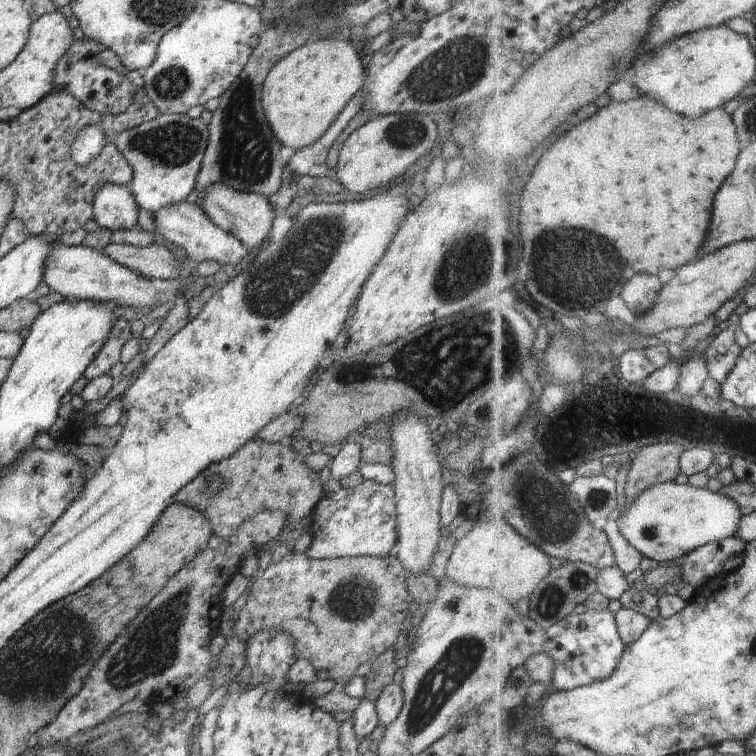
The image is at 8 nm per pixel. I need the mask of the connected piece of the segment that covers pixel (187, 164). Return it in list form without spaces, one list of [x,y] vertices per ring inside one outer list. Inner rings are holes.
[[[176,113],[159,114],[154,120],[143,122],[130,130],[116,134],[112,138],[112,144],[118,148],[118,152],[130,163],[133,170],[133,179],[125,187],[133,194],[139,208],[152,215],[160,212],[167,205],[191,199],[208,140],[209,128],[200,117],[192,119],[187,114]]]

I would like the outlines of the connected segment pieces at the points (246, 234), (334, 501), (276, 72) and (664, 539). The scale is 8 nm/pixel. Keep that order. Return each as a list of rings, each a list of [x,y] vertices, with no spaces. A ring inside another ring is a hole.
[[[224,182],[208,186],[202,194],[202,202],[197,206],[218,228],[229,232],[249,248],[257,248],[269,238],[276,207],[261,194],[246,192],[246,190],[234,190],[234,187],[226,186]]]
[[[364,480],[355,487],[344,488],[336,492],[324,493],[322,498],[312,508],[311,524],[307,529],[312,535],[312,542],[306,550],[306,556],[314,560],[346,557],[376,557],[386,558],[397,543],[397,508],[393,487]]]
[[[320,37],[287,54],[270,70],[262,85],[261,101],[274,138],[298,152],[319,140],[349,100],[364,86],[361,47],[346,40]]]
[[[674,481],[645,490],[618,524],[628,542],[644,556],[672,564],[710,543],[738,536],[743,517],[741,506],[730,496]]]

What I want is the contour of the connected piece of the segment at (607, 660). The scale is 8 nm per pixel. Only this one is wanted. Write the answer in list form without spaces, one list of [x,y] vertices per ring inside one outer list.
[[[608,609],[571,614],[554,624],[546,634],[544,653],[554,660],[551,690],[574,690],[612,678],[621,665],[628,646],[619,630],[617,615]]]

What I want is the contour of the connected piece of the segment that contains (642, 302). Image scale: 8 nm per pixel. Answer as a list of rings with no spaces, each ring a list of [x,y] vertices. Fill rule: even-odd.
[[[638,274],[638,278],[632,278],[626,284],[622,297],[625,299],[627,306],[640,318],[656,306],[662,290],[664,290],[664,284],[658,276]]]

